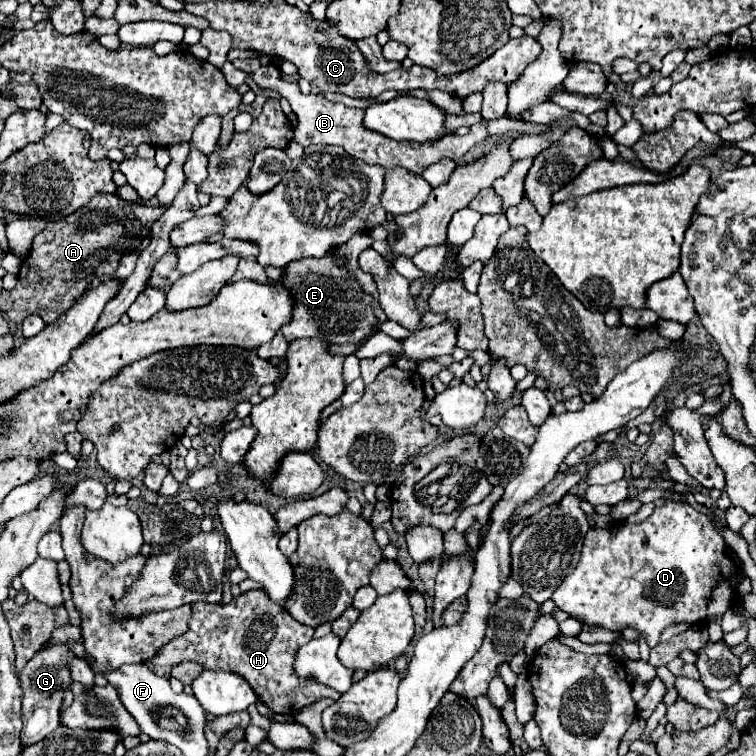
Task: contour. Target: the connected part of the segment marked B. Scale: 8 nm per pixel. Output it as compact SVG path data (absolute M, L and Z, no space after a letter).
M273 64L261 66L259 70L253 72L253 82L263 88L263 90L275 90L281 96L285 96L293 108L293 112L297 114L299 122L295 126L295 142L301 146L311 146L311 144L337 144L341 148L345 148L347 154L351 154L353 158L363 160L365 164L379 164L383 168L395 168L395 166L403 166L415 174L421 174L423 168L427 168L429 164L441 160L441 158L450 158L454 161L461 159L464 154L473 148L475 144L479 144L481 140L485 140L489 136L489 128L485 122L489 120L481 120L479 124L473 124L473 128L469 130L467 136L457 136L457 134L447 134L441 140L435 142L425 142L423 144L415 144L415 142L397 142L391 140L387 136L379 136L377 132L367 132L367 128L363 128L363 110L357 108L347 108L343 104L337 102L329 102L325 96L321 94L303 94L301 88L297 86L297 82L287 82L281 80L281 70Z

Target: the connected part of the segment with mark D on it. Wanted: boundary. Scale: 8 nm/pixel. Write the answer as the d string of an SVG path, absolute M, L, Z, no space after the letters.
M665 498L661 506L654 508L653 513L645 522L641 524L625 524L625 526L611 526L609 530L589 530L587 532L587 544L583 544L583 556L579 560L575 570L563 580L563 584L553 592L553 600L557 604L557 608L565 610L569 616L581 620L583 624L595 624L595 626L601 626L601 628L609 628L609 630L623 630L625 626L631 626L635 628L637 632L643 632L647 636L647 644L653 648L659 644L659 636L661 632L671 626L671 624L707 624L711 622L713 618L723 618L723 614L737 606L737 598L739 598L739 592L737 592L737 584L741 580L741 566L735 566L735 560L733 560L733 554L721 534L721 530L717 532L717 528L709 522L709 518L705 514L701 514L697 508L693 508L689 502L677 502L677 500L671 500L671 498Z

